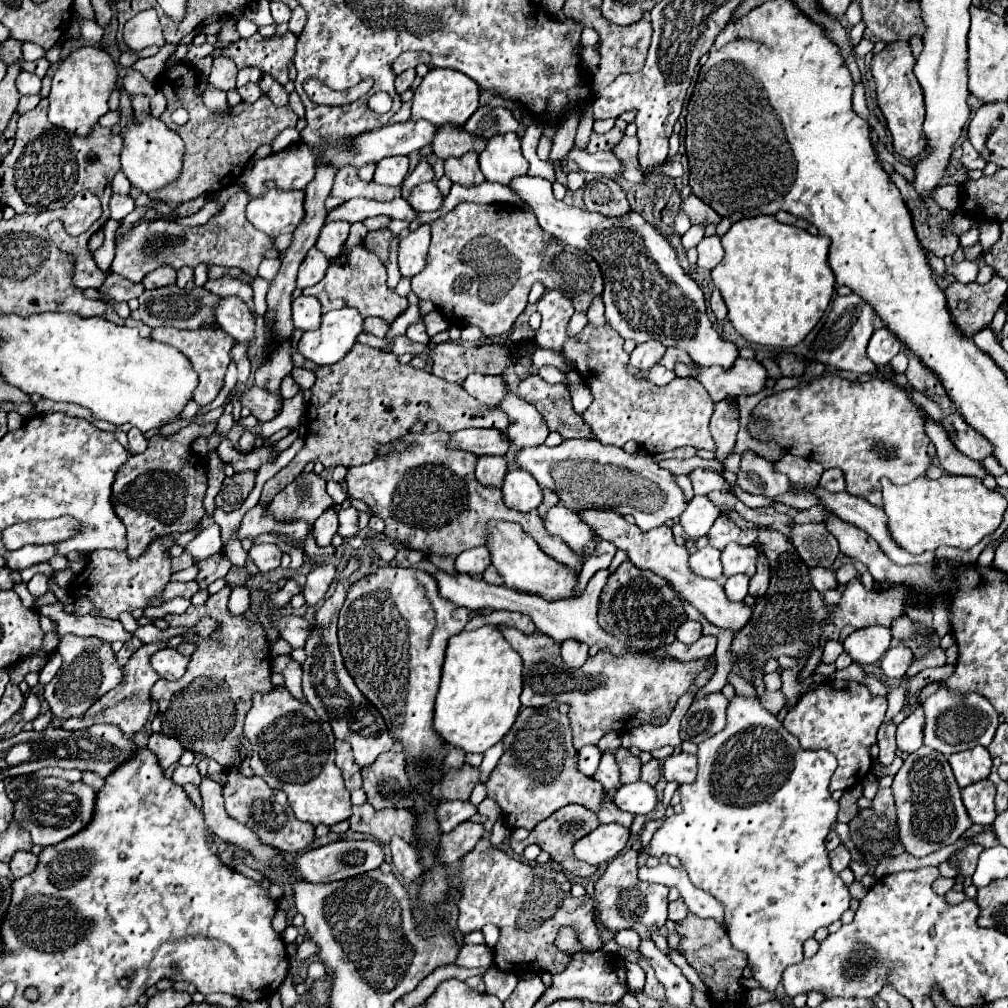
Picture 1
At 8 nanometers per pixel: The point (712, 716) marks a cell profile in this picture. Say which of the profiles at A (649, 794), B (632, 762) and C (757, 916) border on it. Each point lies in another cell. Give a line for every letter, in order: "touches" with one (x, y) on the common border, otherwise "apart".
A: apart
B: apart
C: touches (720, 729)

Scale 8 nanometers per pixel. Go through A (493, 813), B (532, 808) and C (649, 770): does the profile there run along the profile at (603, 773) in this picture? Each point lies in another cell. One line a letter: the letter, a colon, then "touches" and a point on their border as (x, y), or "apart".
A: apart
B: touches (599, 783)
C: apart

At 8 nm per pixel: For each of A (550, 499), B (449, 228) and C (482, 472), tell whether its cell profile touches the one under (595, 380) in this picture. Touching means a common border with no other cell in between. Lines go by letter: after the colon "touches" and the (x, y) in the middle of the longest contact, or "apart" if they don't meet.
A: apart
B: touches (564, 296)
C: apart

